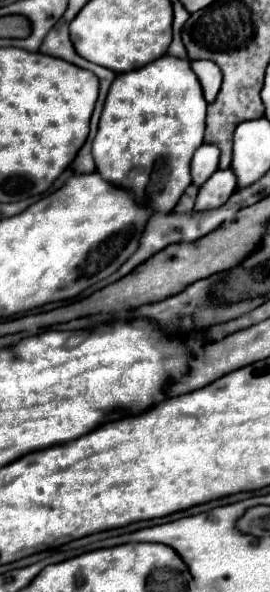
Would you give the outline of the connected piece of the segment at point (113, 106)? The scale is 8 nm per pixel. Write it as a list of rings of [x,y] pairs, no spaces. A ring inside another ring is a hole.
[[[161,55],[153,63],[137,69],[119,73],[109,89],[105,107],[99,121],[99,131],[93,141],[93,157],[97,163],[97,173],[111,181],[113,185],[127,187],[135,193],[137,201],[147,209],[171,211],[183,191],[191,185],[189,163],[195,149],[203,143],[205,131],[205,99],[201,83],[191,69],[189,59],[179,59],[173,55]]]

